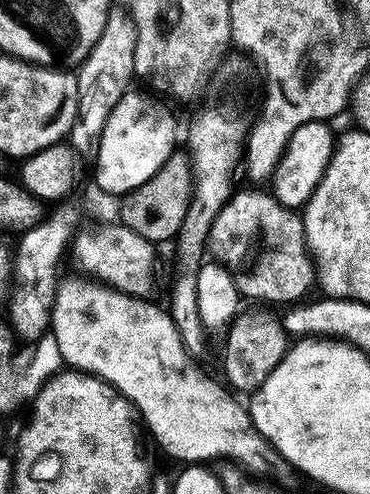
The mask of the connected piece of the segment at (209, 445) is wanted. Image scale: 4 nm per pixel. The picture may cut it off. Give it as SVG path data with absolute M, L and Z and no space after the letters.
M91 277L83 278L64 278L55 292L55 304L51 310L49 331L52 336L55 334L55 347L67 362L64 364L113 384L134 404L145 427L147 422L152 437L159 442L160 449L169 458L180 459L180 464L203 465L209 461L206 459L227 458L223 460L234 461L248 472L269 470L277 460L275 448L253 425L250 410L244 404L242 407L222 382L219 384L195 364L198 362L185 349L170 314L155 303L147 303L151 301L146 298L129 296Z

